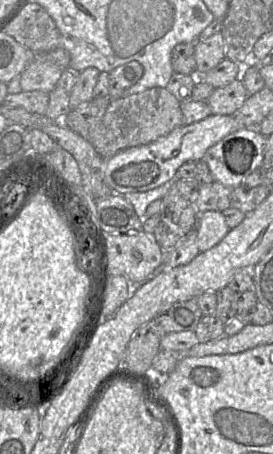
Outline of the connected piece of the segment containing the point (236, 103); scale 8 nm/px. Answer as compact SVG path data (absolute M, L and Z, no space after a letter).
M236 79L230 84L214 89L208 100L212 114L234 115L248 99L249 93L241 79Z

